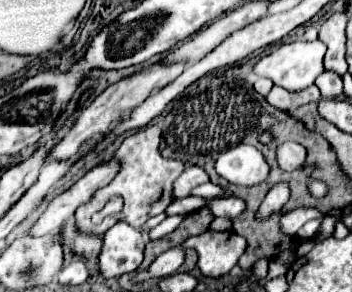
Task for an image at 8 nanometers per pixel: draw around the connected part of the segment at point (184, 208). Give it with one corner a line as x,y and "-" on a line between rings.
192,195
184,197
184,199
176,199
168,209
168,215
178,215
178,213
192,213

